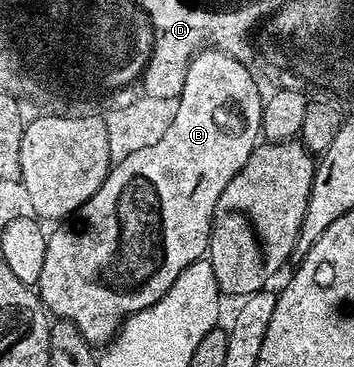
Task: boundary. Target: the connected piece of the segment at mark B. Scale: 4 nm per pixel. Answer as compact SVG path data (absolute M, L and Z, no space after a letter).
M204 48L192 59L184 90L176 104L176 116L157 144L140 148L125 160L114 163L111 173L93 196L60 230L51 230L45 248L45 268L37 293L56 319L72 322L92 344L106 344L115 337L130 314L141 312L161 300L173 280L207 254L211 221L221 192L241 172L255 151L263 129L264 95L259 95L256 76L232 57Z

